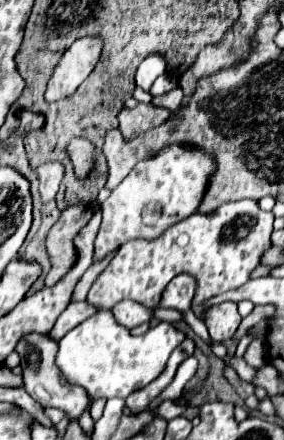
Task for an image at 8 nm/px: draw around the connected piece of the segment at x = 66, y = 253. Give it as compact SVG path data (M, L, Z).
M73 205L61 211L61 217L57 219L57 223L49 229L47 237L45 237L45 251L49 255L51 261L51 269L45 277L45 283L57 283L57 279L61 279L61 275L65 275L65 271L69 271L69 267L75 261L75 251L73 251L73 237L75 233L89 221L93 213L93 205Z

